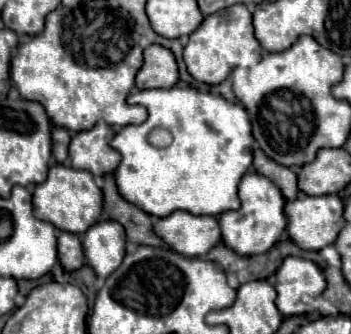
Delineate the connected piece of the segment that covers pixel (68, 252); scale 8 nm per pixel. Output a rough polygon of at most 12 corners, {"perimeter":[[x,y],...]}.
{"perimeter":[[58,235],[58,259],[66,271],[84,265],[78,235]]}

